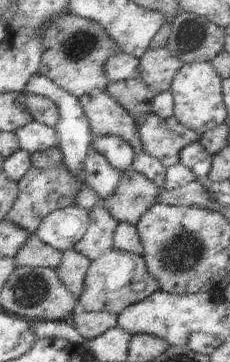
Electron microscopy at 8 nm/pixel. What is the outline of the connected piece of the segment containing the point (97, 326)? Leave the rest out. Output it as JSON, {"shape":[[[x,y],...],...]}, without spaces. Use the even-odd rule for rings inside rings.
{"shape":[[[77,301],[69,322],[78,330],[85,340],[102,335],[117,326],[117,315],[110,312],[87,312]]]}

